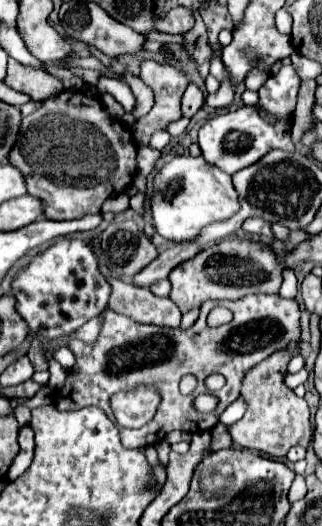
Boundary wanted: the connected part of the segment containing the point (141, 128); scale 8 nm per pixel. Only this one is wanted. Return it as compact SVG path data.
M152 60L142 61L139 78L155 94L155 104L149 114L139 118L133 126L133 140L141 146L147 146L155 130L163 130L165 124L181 118L181 96L189 82L174 67Z

